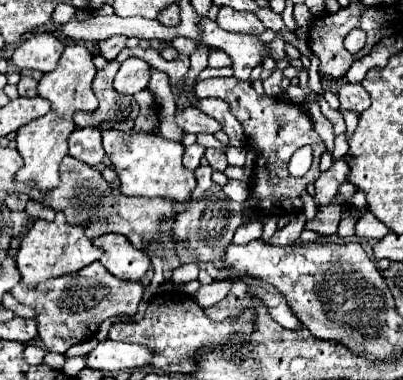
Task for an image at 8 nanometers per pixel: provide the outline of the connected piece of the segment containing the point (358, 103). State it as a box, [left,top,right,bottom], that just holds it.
[339,84,371,112]

